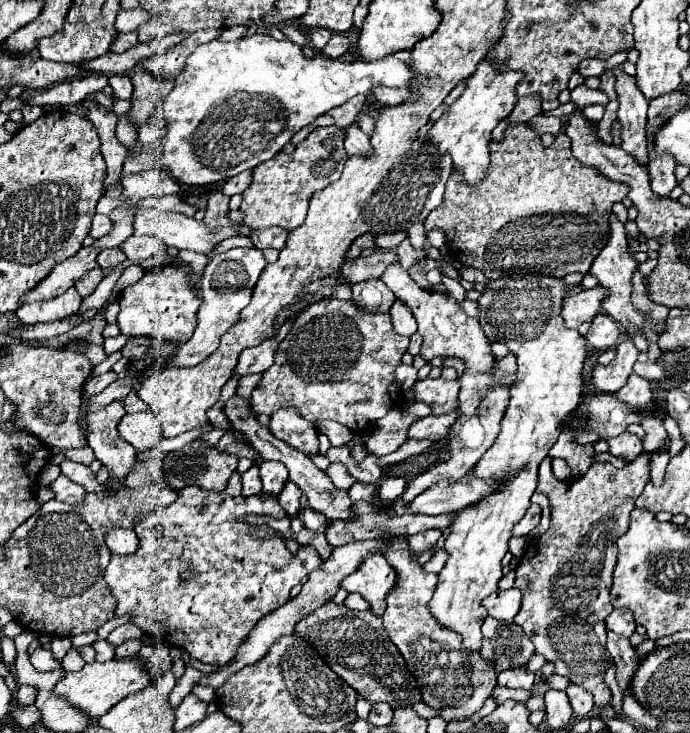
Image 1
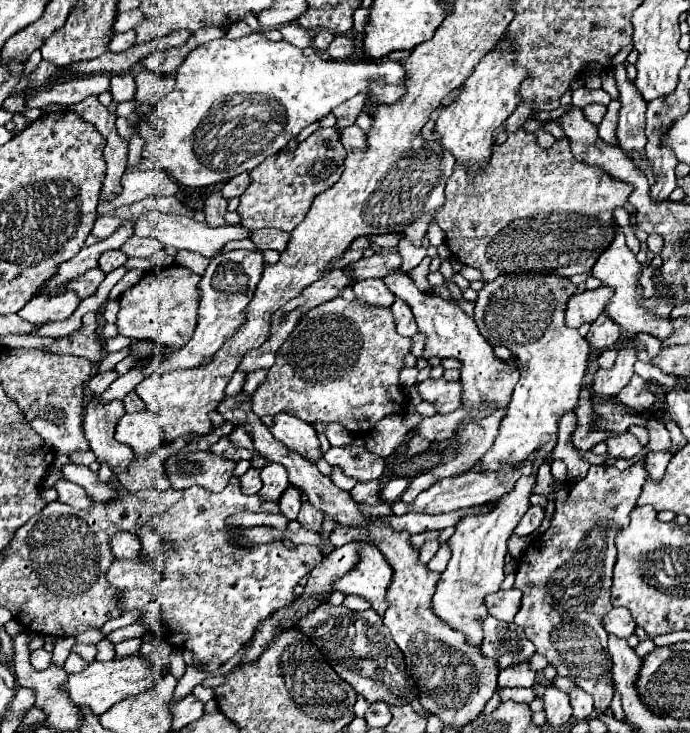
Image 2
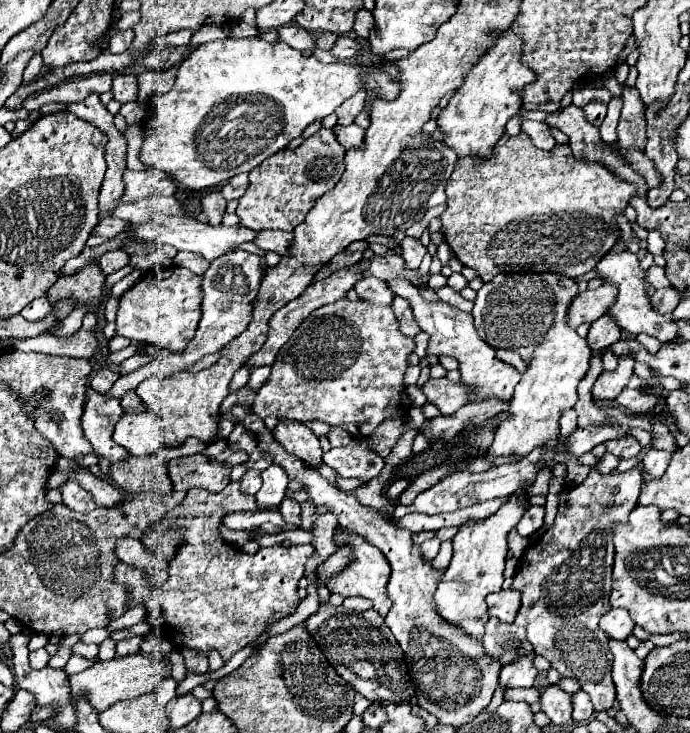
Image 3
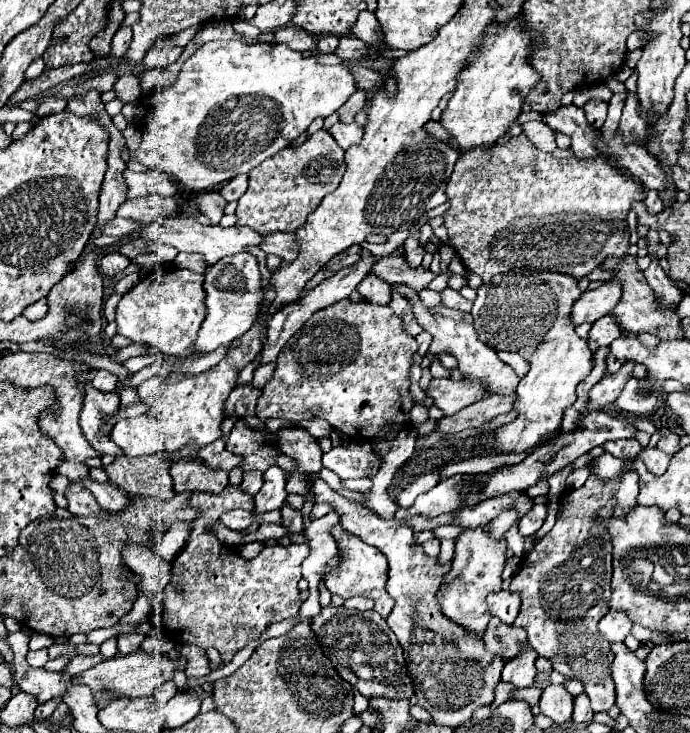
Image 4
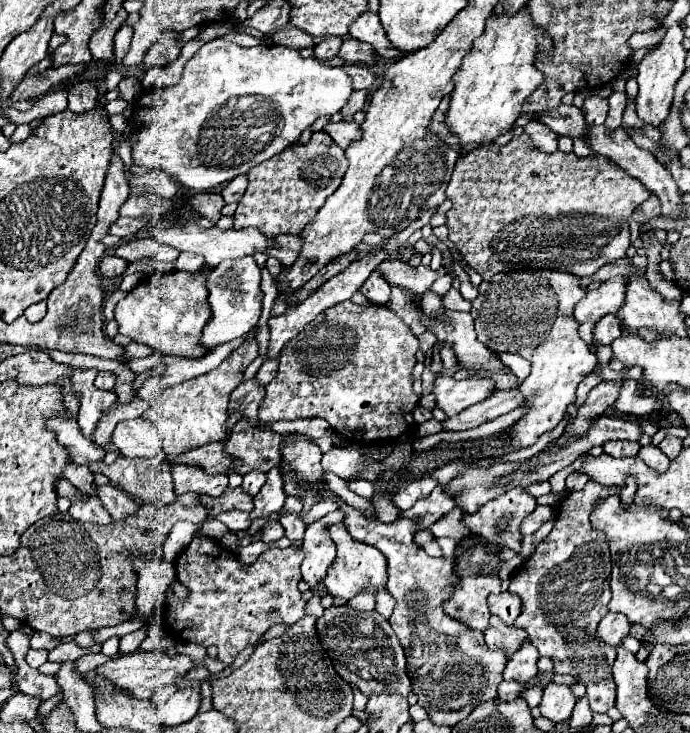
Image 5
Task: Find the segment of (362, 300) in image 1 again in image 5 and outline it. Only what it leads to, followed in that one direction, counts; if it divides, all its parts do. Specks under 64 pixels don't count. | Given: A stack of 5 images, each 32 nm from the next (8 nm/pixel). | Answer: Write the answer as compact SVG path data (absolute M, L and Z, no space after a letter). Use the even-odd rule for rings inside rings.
M372 272L370 278L362 284L360 292L368 300L372 300L376 304L382 304L382 306L388 304L388 300L390 300L390 284L384 280L384 276L380 272Z

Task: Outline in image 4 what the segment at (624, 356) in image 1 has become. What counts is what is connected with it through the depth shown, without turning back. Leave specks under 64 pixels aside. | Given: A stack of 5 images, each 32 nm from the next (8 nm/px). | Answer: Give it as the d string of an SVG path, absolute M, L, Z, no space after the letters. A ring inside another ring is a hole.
M626 362L614 376L604 376L604 378L590 390L588 408L604 410L608 404L612 404L612 402L620 396L624 384L628 382L632 368L634 368L634 364Z

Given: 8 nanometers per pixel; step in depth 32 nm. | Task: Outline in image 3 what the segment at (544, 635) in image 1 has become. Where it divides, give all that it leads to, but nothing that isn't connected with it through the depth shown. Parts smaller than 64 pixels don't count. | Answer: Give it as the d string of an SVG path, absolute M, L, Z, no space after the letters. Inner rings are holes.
M592 468L584 484L572 490L566 486L558 494L560 506L554 526L524 552L510 586L522 594L522 608L514 624L526 628L528 642L536 654L550 660L552 668L562 676L576 678L582 684L596 712L612 708L616 700L610 676L612 652L608 652L608 638L598 628L600 618L610 610L608 598L614 562L610 526L628 520L628 514L636 506L640 486L642 476L638 468L622 474L616 470L608 476ZM542 470L542 472L538 474L538 478L536 478L536 484L532 484L529 488L529 497L534 495L546 494L546 490L548 490L548 480L550 480L550 476L552 476L552 474L550 474L548 470Z

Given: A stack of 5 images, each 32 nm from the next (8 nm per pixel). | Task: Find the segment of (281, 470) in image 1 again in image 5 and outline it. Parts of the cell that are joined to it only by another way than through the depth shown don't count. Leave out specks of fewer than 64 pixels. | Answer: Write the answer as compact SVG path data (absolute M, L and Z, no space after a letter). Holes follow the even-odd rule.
M272 468L272 470L268 472L266 484L264 484L262 490L254 496L254 510L250 512L250 518L256 520L256 518L268 516L268 514L272 514L272 512L278 512L278 510L284 506L284 500L286 500L286 494L284 494L284 490L282 490L280 470L278 470L278 468Z

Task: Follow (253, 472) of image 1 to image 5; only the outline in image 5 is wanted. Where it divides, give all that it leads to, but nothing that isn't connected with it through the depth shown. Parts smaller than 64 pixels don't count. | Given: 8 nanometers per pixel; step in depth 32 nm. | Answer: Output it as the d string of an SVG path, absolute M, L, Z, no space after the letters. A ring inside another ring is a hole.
M248 472L248 474L244 476L242 488L244 488L250 496L256 496L256 494L260 492L260 488L264 486L264 482L266 482L266 474L264 474L264 472Z

